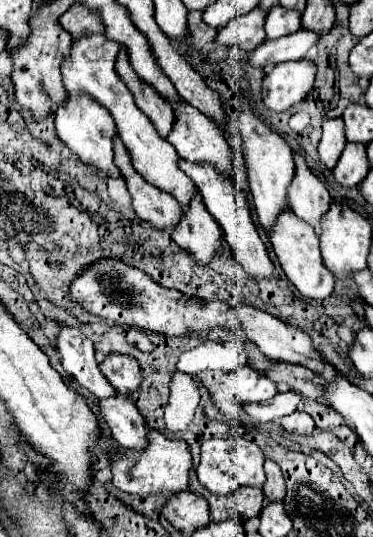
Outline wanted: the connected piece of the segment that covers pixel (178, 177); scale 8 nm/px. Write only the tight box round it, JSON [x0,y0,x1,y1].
[61,33,195,205]

